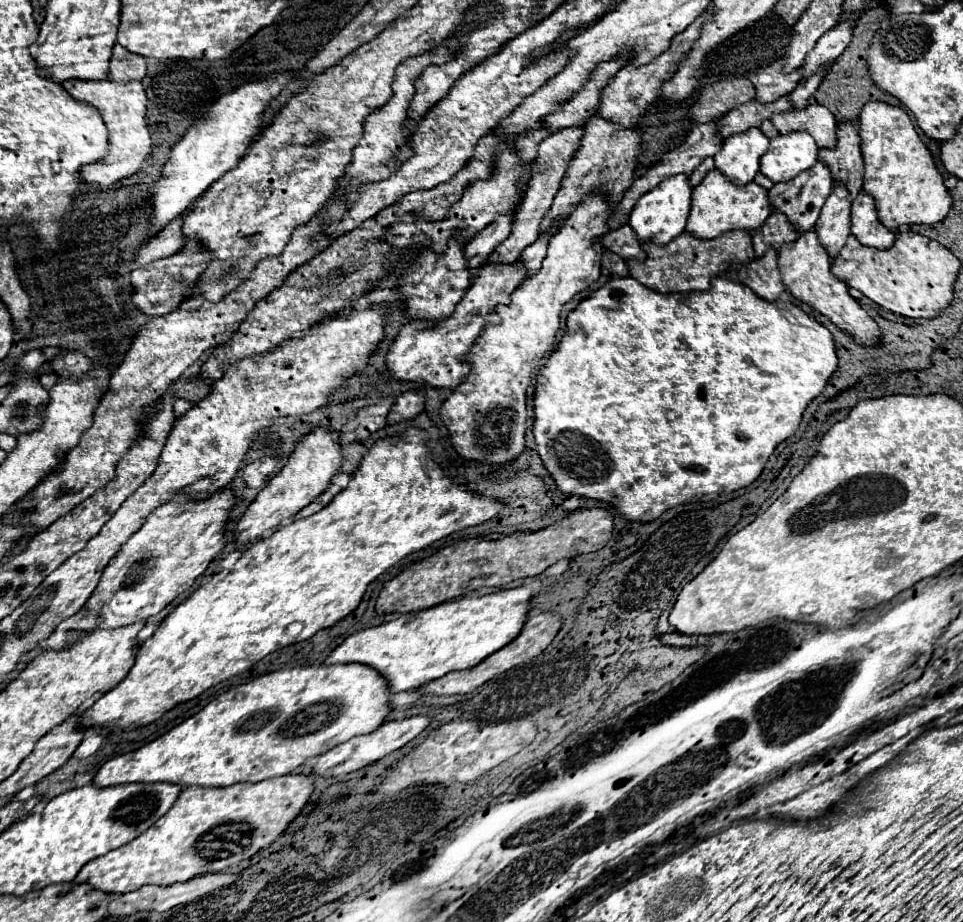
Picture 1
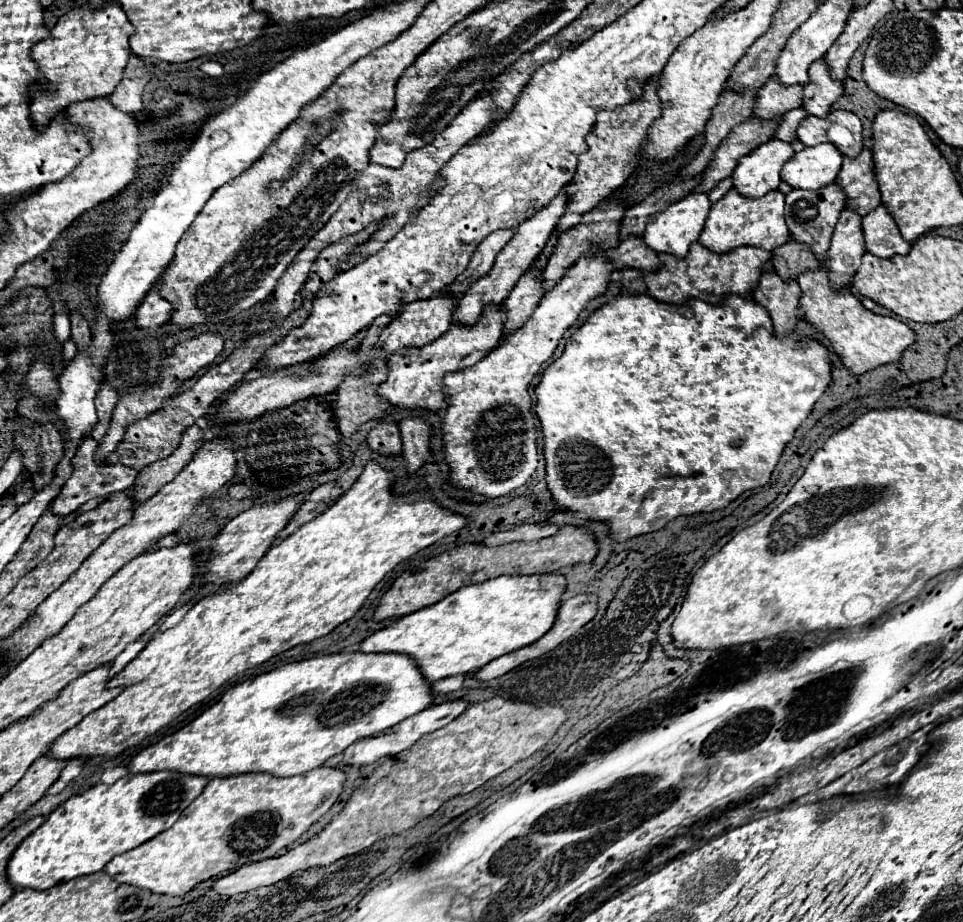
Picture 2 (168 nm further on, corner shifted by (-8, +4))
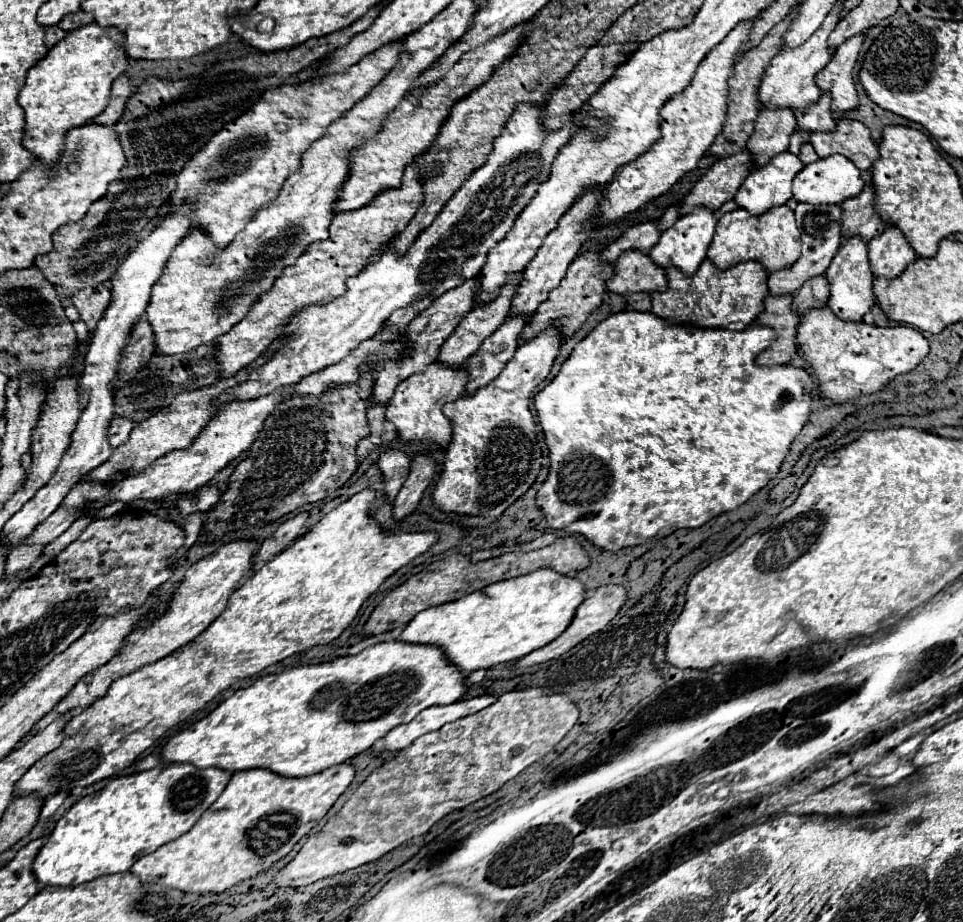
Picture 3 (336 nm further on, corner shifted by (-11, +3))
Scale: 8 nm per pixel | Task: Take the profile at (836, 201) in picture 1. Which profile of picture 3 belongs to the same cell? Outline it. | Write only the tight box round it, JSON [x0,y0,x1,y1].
[827,236,875,322]

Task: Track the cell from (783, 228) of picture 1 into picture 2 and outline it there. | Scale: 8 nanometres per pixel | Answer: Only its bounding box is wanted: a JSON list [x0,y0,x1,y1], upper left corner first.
[770,237,818,281]

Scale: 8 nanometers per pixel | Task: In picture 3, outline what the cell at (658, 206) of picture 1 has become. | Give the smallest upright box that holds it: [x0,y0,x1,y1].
[649,208,715,276]

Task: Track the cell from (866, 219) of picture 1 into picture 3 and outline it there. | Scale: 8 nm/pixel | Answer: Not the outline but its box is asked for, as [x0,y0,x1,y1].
[869,226,917,278]

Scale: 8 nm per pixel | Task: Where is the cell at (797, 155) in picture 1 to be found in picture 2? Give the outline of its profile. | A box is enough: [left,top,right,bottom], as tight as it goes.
[780,143,840,189]

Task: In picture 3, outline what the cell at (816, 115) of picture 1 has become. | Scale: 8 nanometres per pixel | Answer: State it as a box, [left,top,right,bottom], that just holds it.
[809,118,879,172]

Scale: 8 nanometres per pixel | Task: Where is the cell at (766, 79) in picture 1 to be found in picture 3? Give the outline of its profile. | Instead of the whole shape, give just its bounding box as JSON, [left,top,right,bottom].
[747,108,797,168]

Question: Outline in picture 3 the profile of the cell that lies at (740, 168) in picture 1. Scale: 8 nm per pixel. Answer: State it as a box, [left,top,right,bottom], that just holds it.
[735,152,803,216]

